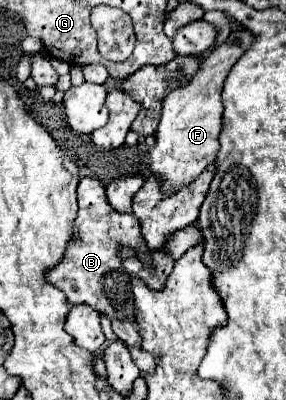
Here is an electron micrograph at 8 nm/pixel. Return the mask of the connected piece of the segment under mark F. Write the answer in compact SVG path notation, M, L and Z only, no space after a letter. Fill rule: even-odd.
M248 30L232 32L222 46L216 46L204 58L198 74L194 74L194 78L182 90L172 90L164 98L156 146L150 150L150 168L162 178L162 190L166 194L172 194L194 182L206 170L206 166L216 160L220 150L218 134L222 130L222 86L232 66L250 48L252 34L250 38L248 34Z

